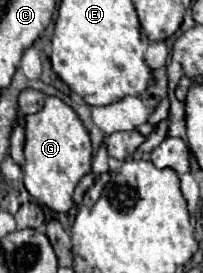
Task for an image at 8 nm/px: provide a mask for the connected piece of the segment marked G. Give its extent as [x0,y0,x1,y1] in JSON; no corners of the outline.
[22,96,91,212]

